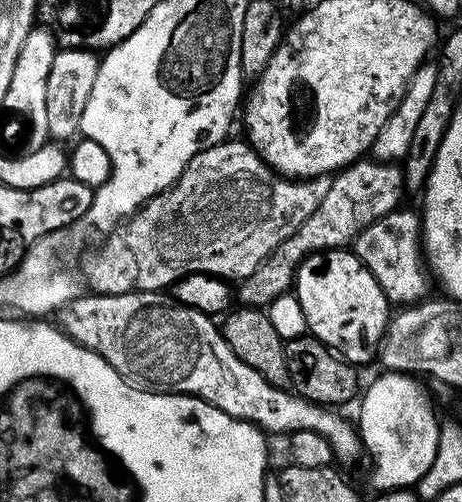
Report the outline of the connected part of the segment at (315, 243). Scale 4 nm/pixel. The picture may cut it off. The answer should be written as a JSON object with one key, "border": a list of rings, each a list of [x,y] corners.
{"border":[[[356,160],[350,166],[334,175],[329,192],[325,192],[325,200],[317,204],[317,208],[301,224],[293,236],[289,236],[267,261],[261,263],[248,278],[242,279],[240,290],[237,290],[244,307],[267,308],[278,297],[286,295],[295,281],[295,271],[304,258],[310,254],[323,254],[328,250],[347,248],[359,237],[359,233],[369,228],[386,214],[400,209],[399,189],[403,186],[403,174],[396,163],[391,160]]]}

